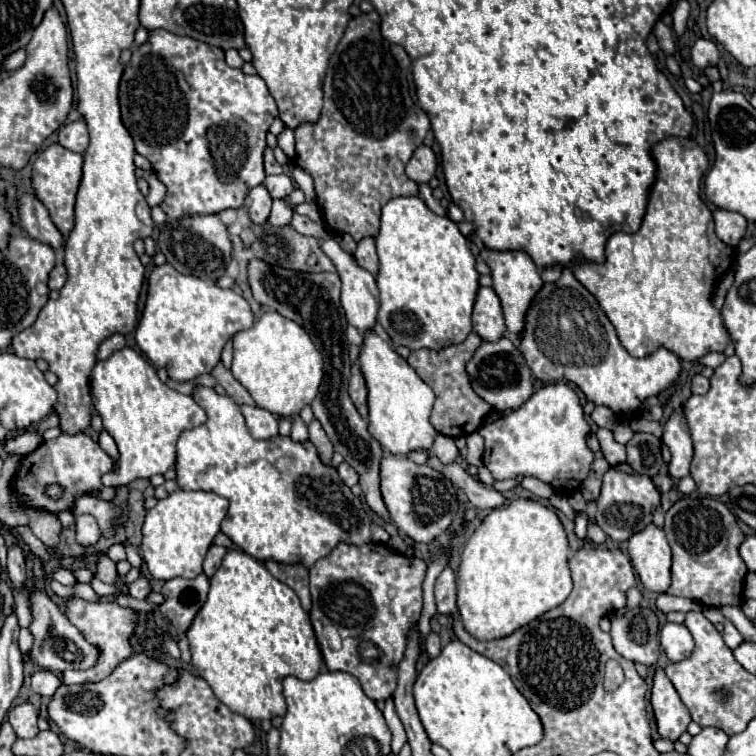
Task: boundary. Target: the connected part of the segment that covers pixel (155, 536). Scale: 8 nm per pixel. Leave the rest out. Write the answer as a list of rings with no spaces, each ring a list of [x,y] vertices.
[[[175,491],[147,511],[143,525],[143,561],[151,577],[169,581],[175,577],[195,579],[203,571],[203,559],[221,531],[221,521],[227,517],[229,501],[207,491]]]

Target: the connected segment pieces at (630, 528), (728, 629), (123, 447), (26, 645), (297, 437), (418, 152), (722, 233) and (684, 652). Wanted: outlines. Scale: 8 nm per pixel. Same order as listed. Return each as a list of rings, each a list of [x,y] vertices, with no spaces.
[[[615,465],[603,475],[603,487],[597,501],[597,525],[613,541],[627,541],[631,535],[643,531],[651,523],[651,515],[659,505],[661,493],[649,475],[639,475],[627,465]]]
[[[725,621],[723,625],[725,625],[725,629],[723,629],[723,641],[725,641],[725,645],[729,649],[735,649],[743,641],[743,637],[741,637],[741,633],[729,621]]]
[[[131,347],[115,351],[107,361],[97,361],[91,373],[91,399],[119,449],[119,473],[103,477],[105,485],[129,485],[139,477],[163,475],[177,461],[179,435],[207,421],[193,397],[161,383],[155,367]]]
[[[21,628],[19,632],[19,649],[21,649],[21,653],[28,652],[35,641],[35,637],[33,637],[33,633],[27,628]]]
[[[299,415],[293,417],[293,429],[291,429],[291,435],[289,435],[293,441],[305,441],[309,439],[309,433],[307,433],[307,425],[301,421]]]
[[[421,145],[415,149],[413,157],[407,163],[407,177],[415,183],[429,183],[429,179],[435,175],[437,169],[437,157],[431,147]]]
[[[715,209],[713,219],[715,219],[717,237],[727,245],[737,247],[739,241],[745,237],[747,219],[741,213],[733,213],[733,211],[725,211],[725,209]]]
[[[665,623],[659,633],[659,643],[671,661],[681,661],[693,651],[693,637],[685,625]]]

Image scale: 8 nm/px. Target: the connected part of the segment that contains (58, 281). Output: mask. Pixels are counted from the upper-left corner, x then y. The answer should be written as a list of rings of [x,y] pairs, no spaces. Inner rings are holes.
[[[55,265],[49,275],[49,289],[61,289],[67,281],[67,269],[65,265]]]

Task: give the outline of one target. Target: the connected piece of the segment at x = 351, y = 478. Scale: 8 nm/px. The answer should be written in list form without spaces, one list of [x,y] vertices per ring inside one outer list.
[[[341,463],[339,465],[339,475],[341,475],[341,479],[349,485],[349,487],[353,487],[357,481],[359,481],[359,475],[357,475],[357,471],[351,467],[351,465],[347,465],[347,463]]]

